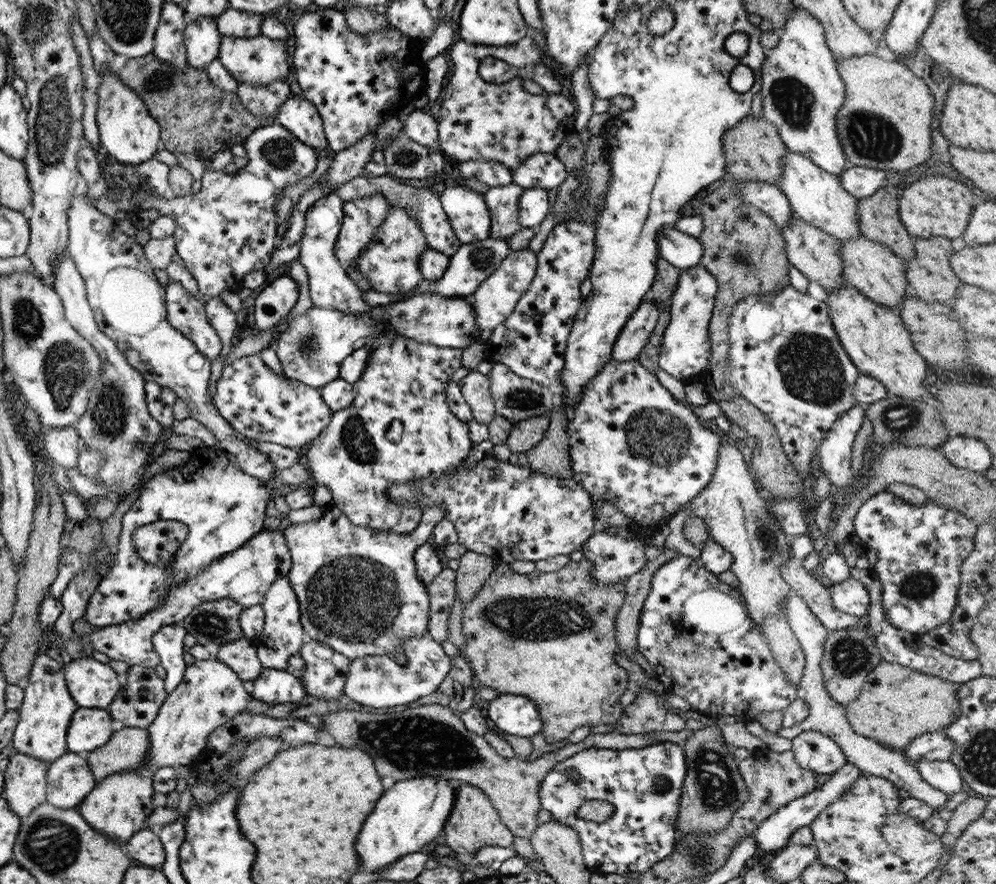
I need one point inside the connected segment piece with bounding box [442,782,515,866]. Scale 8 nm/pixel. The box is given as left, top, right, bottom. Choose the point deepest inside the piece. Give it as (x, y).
(473, 824)

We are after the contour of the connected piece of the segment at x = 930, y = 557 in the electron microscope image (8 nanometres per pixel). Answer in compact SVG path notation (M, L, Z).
M884 490L862 504L853 524L853 534L876 550L878 561L872 569L882 585L882 607L892 626L922 636L950 620L957 606L961 566L975 545L978 524L974 520L931 500L926 504L908 504Z

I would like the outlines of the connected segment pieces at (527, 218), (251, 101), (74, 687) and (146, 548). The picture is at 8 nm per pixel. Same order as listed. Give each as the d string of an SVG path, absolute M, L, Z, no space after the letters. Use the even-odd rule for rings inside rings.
M544 188L525 189L519 202L520 226L533 228L542 224L542 220L548 216L550 207L547 190Z
M278 78L266 85L250 85L238 82L237 95L242 105L254 115L277 118L282 101L288 99L291 89L285 79Z
M85 656L65 664L65 679L79 707L100 709L105 709L116 698L123 681L110 665Z
M158 520L134 531L134 548L144 562L169 571L168 564L188 531L186 524L178 520Z

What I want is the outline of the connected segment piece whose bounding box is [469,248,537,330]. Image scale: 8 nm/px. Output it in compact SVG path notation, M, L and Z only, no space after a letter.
M529 248L512 251L502 260L502 264L494 270L494 274L486 278L469 296L470 303L474 305L474 315L476 315L476 323L480 325L480 330L486 330L486 328L493 330L510 316L522 298L522 294L526 292L527 288L530 288L530 284L536 276L536 262L536 253Z

